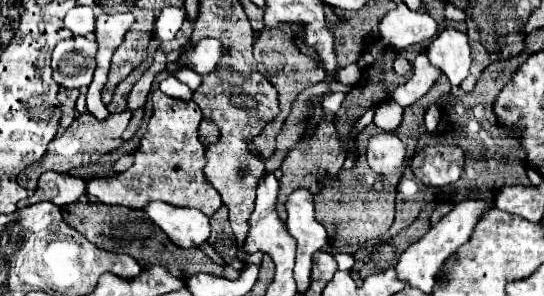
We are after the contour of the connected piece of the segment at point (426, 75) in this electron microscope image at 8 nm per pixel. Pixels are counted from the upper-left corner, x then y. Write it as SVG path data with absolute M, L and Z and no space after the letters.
M420 53L412 63L412 77L394 91L392 99L396 103L400 103L402 107L408 107L414 101L418 101L422 95L426 95L430 91L430 87L438 81L440 75L442 75L442 71L438 67L430 65L428 55Z

